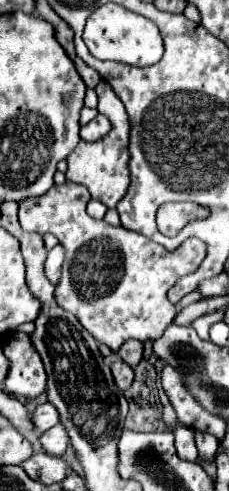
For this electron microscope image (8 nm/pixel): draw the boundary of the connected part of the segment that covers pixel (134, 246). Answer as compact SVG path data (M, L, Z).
M66 181L64 185L54 185L48 193L40 197L26 197L20 201L20 225L26 231L34 233L54 233L60 239L60 245L66 251L66 259L62 265L62 277L56 285L54 299L56 303L74 313L78 321L96 337L100 343L108 343L112 351L118 351L126 339L138 341L154 341L164 333L168 323L176 317L176 307L168 301L168 289L184 275L194 273L200 267L200 261L206 255L206 245L200 239L184 241L176 251L166 251L162 245L150 241L148 237L124 229L114 227L106 221L92 219L86 213L86 203L90 201L90 193L84 185Z

